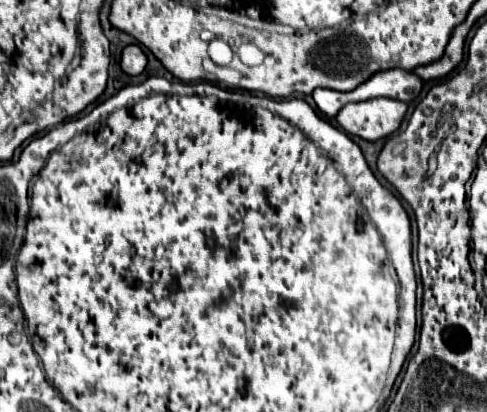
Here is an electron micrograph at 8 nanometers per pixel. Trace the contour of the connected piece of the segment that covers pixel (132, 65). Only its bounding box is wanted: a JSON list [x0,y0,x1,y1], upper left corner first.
[121,45,147,75]

